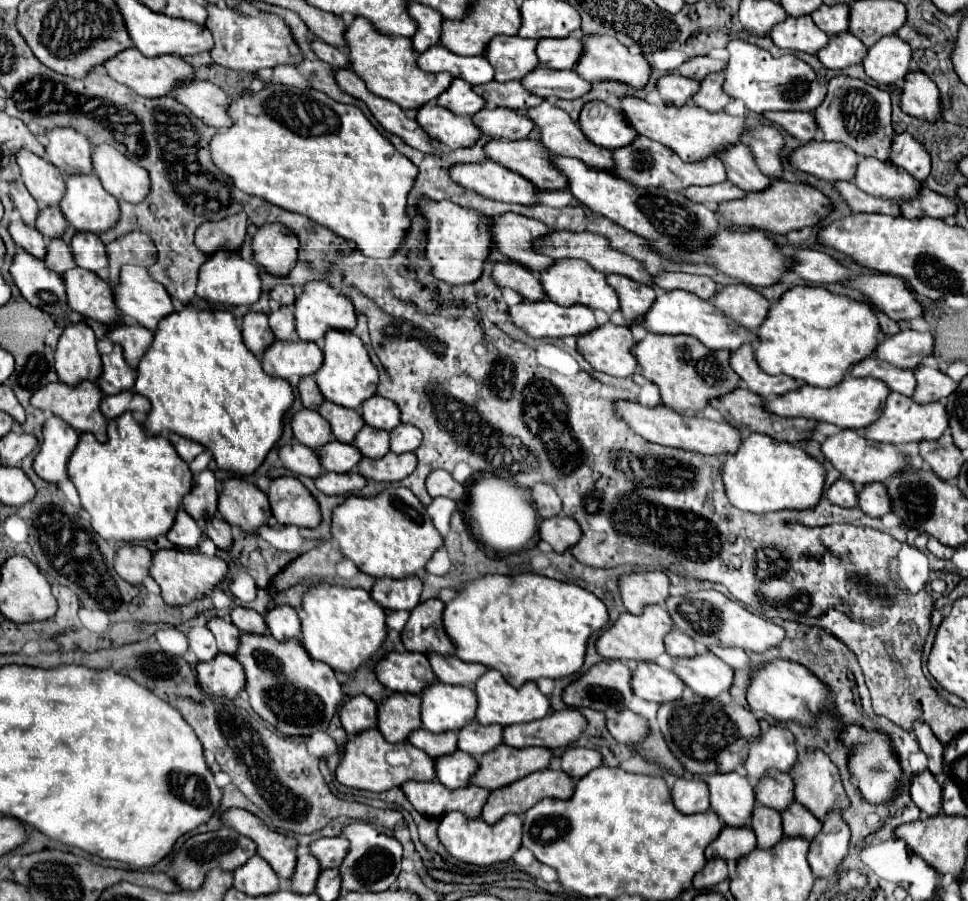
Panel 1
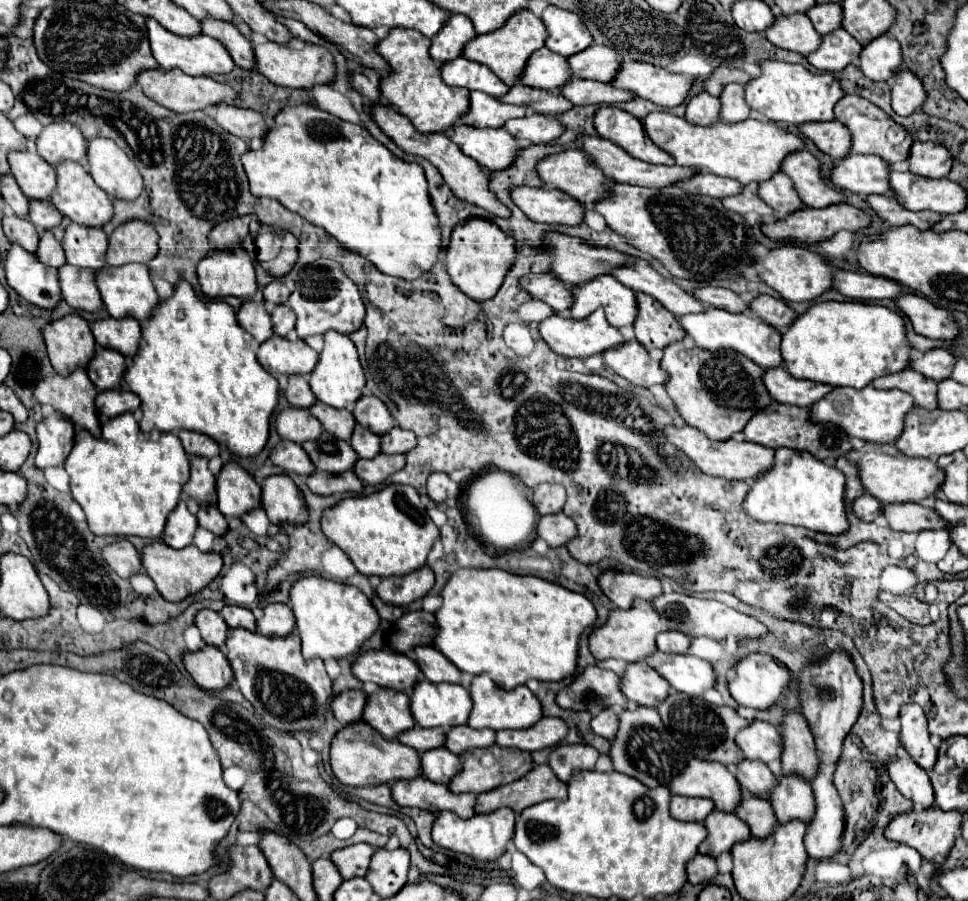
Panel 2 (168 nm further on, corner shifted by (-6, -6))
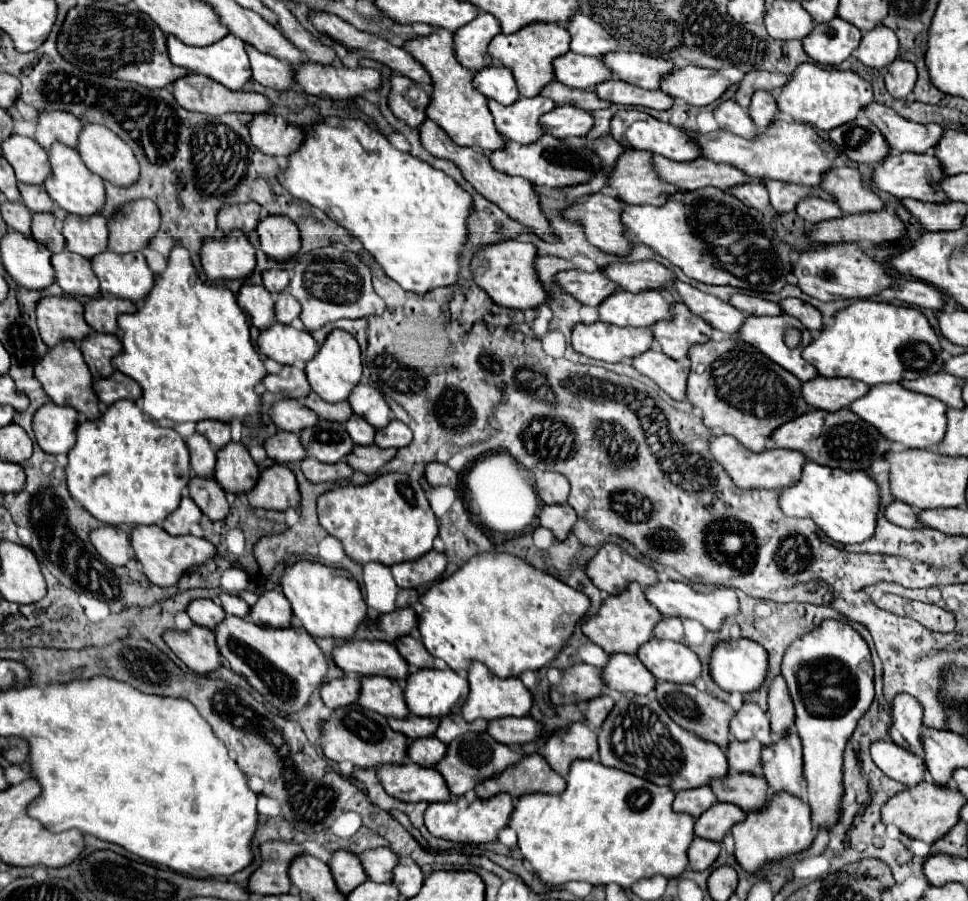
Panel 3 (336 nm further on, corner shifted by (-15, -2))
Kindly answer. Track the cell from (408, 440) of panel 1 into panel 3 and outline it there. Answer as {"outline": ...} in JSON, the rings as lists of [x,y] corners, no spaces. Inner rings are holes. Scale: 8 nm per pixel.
{"outline":[[[391,420],[385,428],[375,430],[375,444],[379,448],[401,448],[407,446],[411,438],[413,432],[401,420]]]}

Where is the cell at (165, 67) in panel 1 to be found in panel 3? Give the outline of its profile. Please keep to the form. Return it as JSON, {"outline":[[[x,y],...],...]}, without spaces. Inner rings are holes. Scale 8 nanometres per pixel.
{"outline":[[[189,74],[181,80],[177,80],[173,86],[173,96],[177,100],[177,104],[185,110],[191,112],[203,112],[203,114],[211,114],[211,116],[221,116],[227,112],[243,112],[243,114],[265,114],[271,110],[271,102],[263,96],[263,94],[255,94],[255,92],[233,92],[225,86],[221,86],[219,82],[211,80],[209,76],[203,74]]]}

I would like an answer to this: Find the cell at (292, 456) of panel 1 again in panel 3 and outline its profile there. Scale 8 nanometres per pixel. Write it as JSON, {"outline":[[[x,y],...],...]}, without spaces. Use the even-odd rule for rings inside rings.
{"outline":[[[279,430],[275,436],[267,438],[263,446],[267,450],[267,456],[273,462],[279,462],[279,464],[299,462],[299,460],[303,460],[307,456],[305,454],[305,448],[303,448],[303,444],[299,440],[299,436],[293,434],[293,432]]]}

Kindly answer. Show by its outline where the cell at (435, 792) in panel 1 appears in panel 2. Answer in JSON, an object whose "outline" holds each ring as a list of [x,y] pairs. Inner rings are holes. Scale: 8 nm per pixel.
{"outline":[[[422,776],[414,780],[398,780],[392,784],[392,798],[400,806],[414,806],[428,812],[456,812],[460,818],[474,816],[474,794],[454,794],[448,786],[436,784],[432,780],[426,780]]]}

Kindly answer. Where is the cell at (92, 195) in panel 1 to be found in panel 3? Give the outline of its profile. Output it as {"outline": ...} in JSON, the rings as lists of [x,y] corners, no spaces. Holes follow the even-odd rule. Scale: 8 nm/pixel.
{"outline":[[[55,142],[49,148],[49,164],[51,164],[51,176],[43,182],[43,188],[51,196],[53,202],[57,202],[63,210],[77,214],[77,216],[91,216],[101,212],[105,204],[105,188],[103,188],[103,178],[95,176],[79,158],[75,148],[69,148],[65,144]]]}

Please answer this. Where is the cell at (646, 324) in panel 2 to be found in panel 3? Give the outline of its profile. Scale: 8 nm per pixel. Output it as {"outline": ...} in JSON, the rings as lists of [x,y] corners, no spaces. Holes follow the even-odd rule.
{"outline":[[[673,304],[673,320],[653,326],[655,342],[673,360],[687,358],[693,344],[703,344],[711,338],[713,328],[701,316],[695,316],[685,304]]]}

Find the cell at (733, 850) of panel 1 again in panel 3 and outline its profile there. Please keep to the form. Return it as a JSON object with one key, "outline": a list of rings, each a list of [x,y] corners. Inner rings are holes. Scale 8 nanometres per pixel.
{"outline":[[[717,802],[695,820],[695,836],[721,842],[723,836],[733,828],[733,824],[741,820],[745,820],[745,812],[739,806]]]}

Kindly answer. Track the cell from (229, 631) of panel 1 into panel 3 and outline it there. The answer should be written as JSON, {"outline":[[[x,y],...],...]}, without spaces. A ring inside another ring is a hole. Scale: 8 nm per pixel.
{"outline":[[[209,598],[191,600],[189,606],[185,608],[185,612],[189,614],[189,618],[195,624],[205,626],[205,628],[211,628],[211,630],[225,618],[223,608],[219,604],[215,604],[215,600],[209,600]]]}

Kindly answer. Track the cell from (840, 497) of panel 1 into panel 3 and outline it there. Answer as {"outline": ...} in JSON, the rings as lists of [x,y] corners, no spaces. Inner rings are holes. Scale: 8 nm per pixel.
{"outline":[[[899,500],[885,508],[885,516],[887,516],[889,522],[893,522],[897,526],[903,526],[903,528],[923,528],[923,524],[919,522],[917,510],[909,504],[899,502]]]}

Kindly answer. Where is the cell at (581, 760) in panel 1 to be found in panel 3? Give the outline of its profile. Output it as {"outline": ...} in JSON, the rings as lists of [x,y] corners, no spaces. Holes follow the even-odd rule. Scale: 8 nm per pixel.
{"outline":[[[585,722],[555,730],[543,746],[543,758],[561,776],[567,776],[573,760],[591,758],[593,754],[597,754],[597,736]]]}

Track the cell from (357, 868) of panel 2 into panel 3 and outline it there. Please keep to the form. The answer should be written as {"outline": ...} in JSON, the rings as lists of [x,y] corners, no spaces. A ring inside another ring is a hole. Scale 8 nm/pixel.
{"outline":[[[391,848],[367,850],[361,856],[361,864],[373,882],[391,882],[393,868],[399,864],[399,856]]]}

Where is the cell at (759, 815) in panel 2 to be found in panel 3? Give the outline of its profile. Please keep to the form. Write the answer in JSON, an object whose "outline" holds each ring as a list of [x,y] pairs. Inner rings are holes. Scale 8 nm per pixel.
{"outline":[[[727,774],[723,780],[711,780],[711,790],[721,802],[733,802],[745,812],[757,810],[767,802],[767,782],[763,776]]]}

